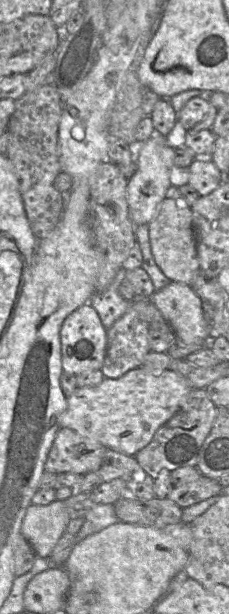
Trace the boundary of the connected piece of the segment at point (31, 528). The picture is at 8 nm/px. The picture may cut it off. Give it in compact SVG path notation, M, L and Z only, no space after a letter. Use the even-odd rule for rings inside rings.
M72 495L67 500L54 500L46 506L31 504L28 507L20 533L36 557L49 558L53 548L65 533L66 508L79 502L90 502L88 495Z

